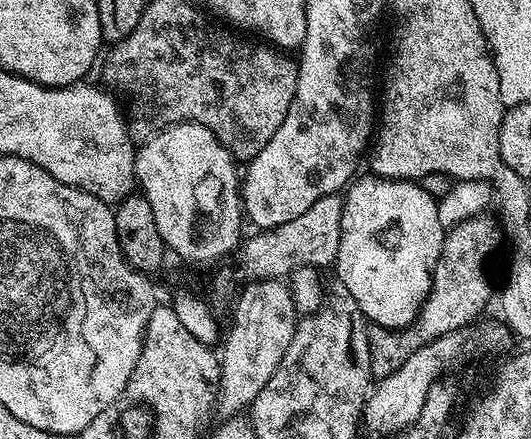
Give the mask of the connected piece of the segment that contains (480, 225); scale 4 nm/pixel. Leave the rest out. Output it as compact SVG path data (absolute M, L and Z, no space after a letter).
M478 216L465 219L452 226L443 235L443 255L437 260L431 280L431 290L419 309L419 314L401 330L387 330L383 326L372 325L371 335L365 338L371 352L371 373L376 379L385 378L396 372L425 344L447 333L462 331L487 305L492 305L491 278L487 275L487 261L495 254L501 242L501 230L494 217Z

